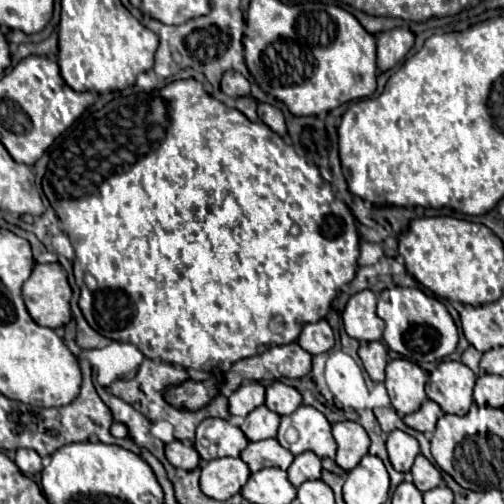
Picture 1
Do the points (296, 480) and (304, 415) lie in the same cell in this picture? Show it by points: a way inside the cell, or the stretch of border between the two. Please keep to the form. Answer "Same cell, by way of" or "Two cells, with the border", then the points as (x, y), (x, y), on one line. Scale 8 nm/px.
Two cells, with the border (294, 456), (298, 456), (299, 454), (302, 454), (306, 451), (311, 451), (314, 452), (317, 456), (319, 456), (320, 459), (322, 459)

